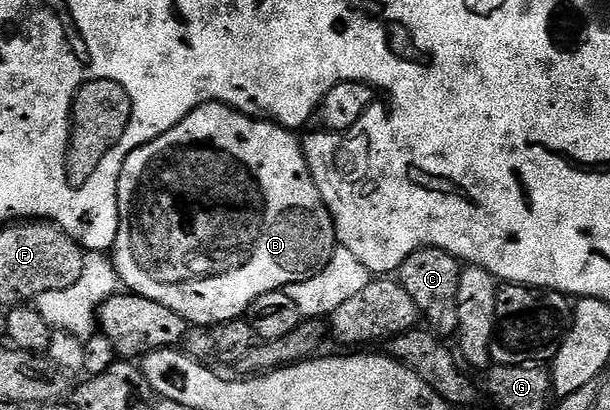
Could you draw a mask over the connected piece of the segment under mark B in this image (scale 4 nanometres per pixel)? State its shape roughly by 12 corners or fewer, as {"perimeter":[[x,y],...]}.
{"perimeter":[[203,103],[129,153],[113,262],[214,328],[323,270],[294,130]]}

